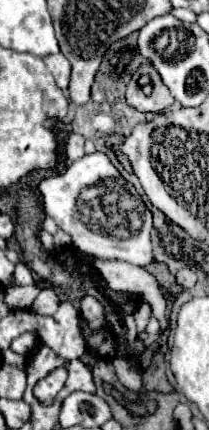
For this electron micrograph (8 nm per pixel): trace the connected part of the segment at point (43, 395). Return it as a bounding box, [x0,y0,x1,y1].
[34,369,66,405]

